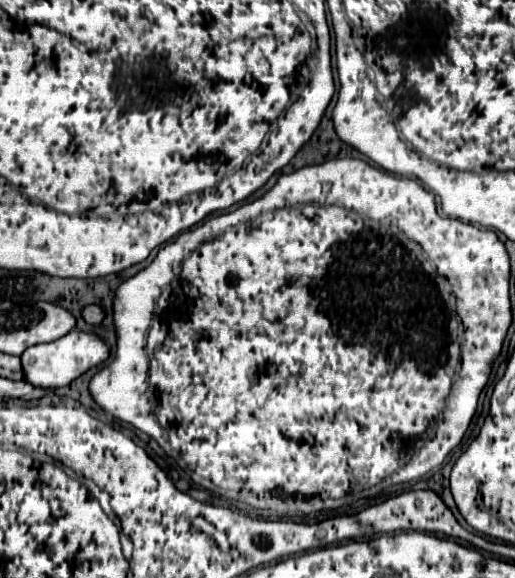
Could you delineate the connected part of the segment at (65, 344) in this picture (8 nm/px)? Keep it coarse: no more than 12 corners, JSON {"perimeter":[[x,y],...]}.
{"perimeter":[[71,331],[21,355],[25,381],[69,385],[109,357],[103,339]]}

